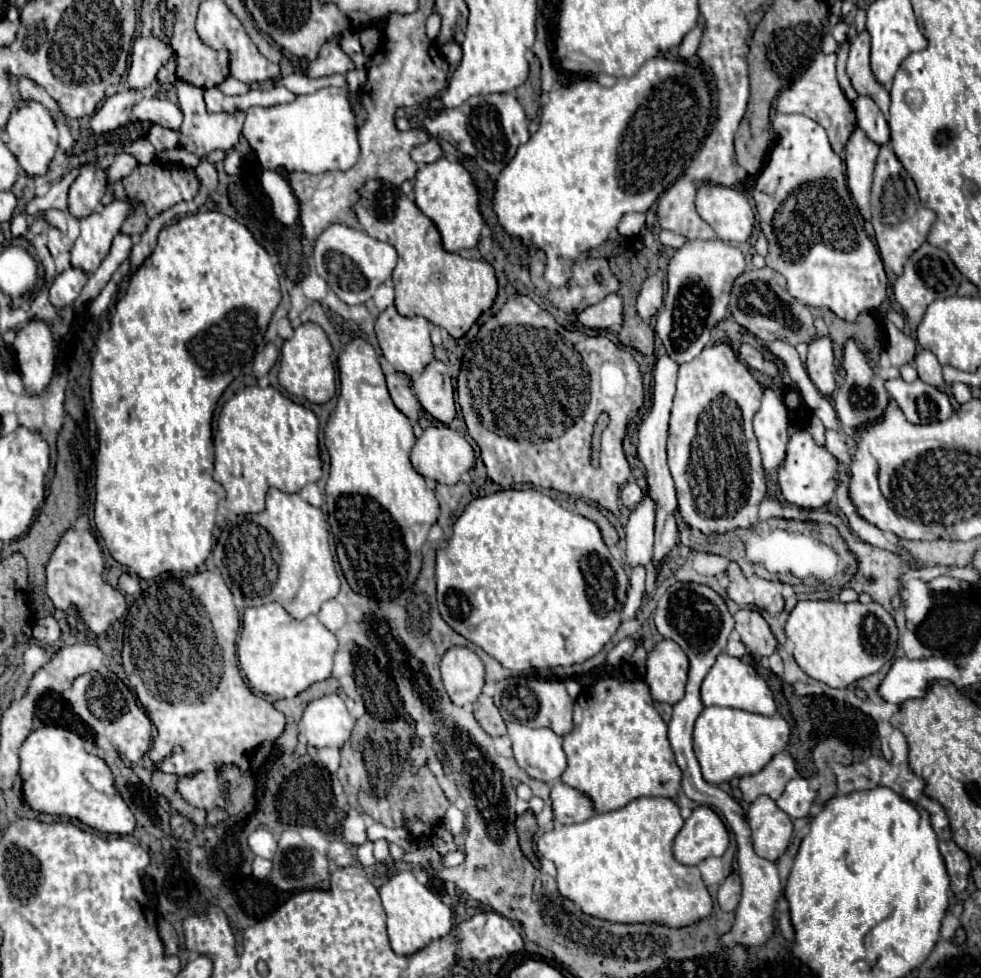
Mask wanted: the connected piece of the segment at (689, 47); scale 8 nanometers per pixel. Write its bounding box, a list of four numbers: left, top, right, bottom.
[679,18,705,60]

